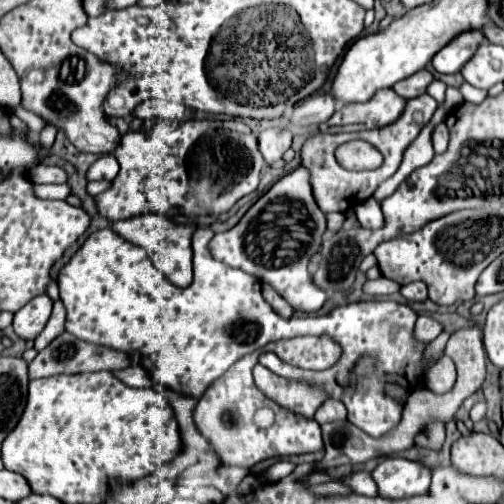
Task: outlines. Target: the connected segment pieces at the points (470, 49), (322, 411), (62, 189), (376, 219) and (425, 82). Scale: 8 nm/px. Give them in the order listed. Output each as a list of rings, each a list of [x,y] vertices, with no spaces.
[[[480,31],[460,33],[444,49],[440,49],[438,55],[434,55],[432,67],[438,73],[458,73],[466,65],[466,61],[474,55],[474,51],[482,41],[484,35]]]
[[[328,399],[326,403],[322,403],[322,407],[316,411],[314,419],[318,423],[326,423],[326,421],[337,421],[347,419],[347,409],[342,401],[338,399]]]
[[[34,185],[34,195],[40,199],[66,199],[70,195],[70,187],[62,185]]]
[[[374,197],[358,203],[354,207],[354,211],[356,211],[356,217],[358,217],[358,221],[360,221],[362,227],[378,229],[378,227],[384,225],[384,217],[382,217],[382,211],[380,211],[380,203]]]
[[[422,69],[418,73],[394,83],[392,89],[404,99],[412,99],[412,97],[418,97],[418,95],[424,95],[426,87],[430,85],[430,81],[432,81],[432,75],[426,69]]]

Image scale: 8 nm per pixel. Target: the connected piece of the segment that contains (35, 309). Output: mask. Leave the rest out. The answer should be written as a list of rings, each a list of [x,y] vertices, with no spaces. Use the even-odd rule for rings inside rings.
[[[40,295],[24,305],[18,313],[14,313],[14,331],[22,339],[36,337],[50,317],[52,301],[47,295]]]

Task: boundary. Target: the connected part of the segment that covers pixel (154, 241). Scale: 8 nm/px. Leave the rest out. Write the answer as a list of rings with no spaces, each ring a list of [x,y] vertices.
[[[146,213],[146,215],[138,215],[138,217],[130,217],[124,221],[114,221],[110,225],[110,229],[120,235],[122,239],[144,247],[148,251],[150,257],[154,257],[154,261],[160,265],[160,271],[164,271],[164,275],[178,287],[184,287],[186,283],[192,281],[192,247],[190,247],[190,239],[194,233],[194,227],[190,225],[178,225],[174,221],[170,221],[168,217],[160,215],[160,213]]]

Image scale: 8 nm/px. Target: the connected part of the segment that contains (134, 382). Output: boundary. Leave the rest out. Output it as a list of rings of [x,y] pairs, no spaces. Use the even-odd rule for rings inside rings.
[[[126,367],[126,369],[120,369],[120,371],[112,371],[118,379],[122,379],[126,385],[130,387],[152,387],[154,383],[150,381],[148,373],[142,369],[142,367]]]

